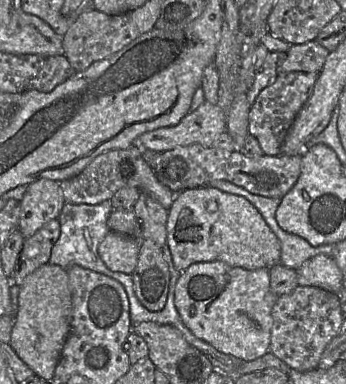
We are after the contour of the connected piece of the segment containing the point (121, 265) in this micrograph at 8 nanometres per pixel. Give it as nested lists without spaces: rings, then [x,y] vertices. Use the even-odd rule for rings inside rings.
[[[110,232],[98,246],[99,256],[110,270],[132,274],[137,265],[141,240]]]

